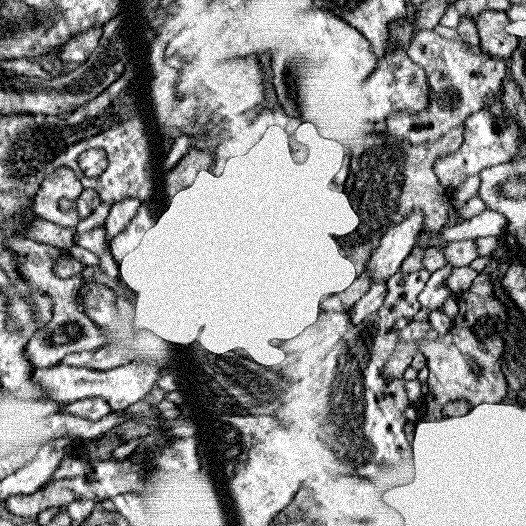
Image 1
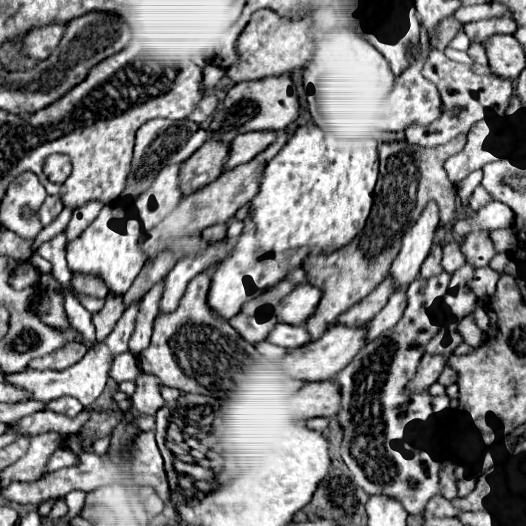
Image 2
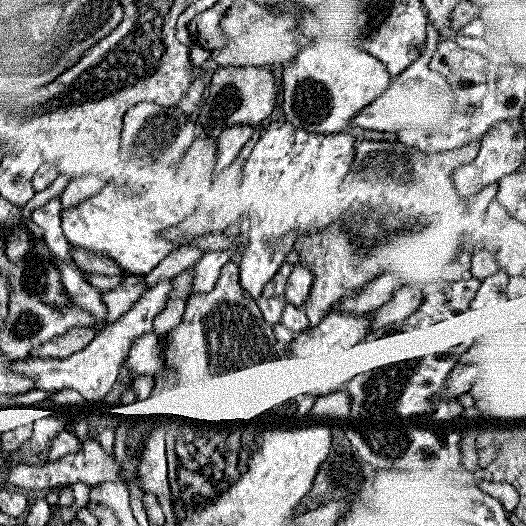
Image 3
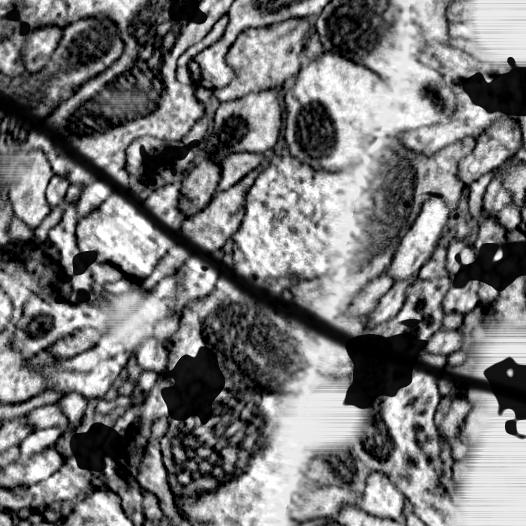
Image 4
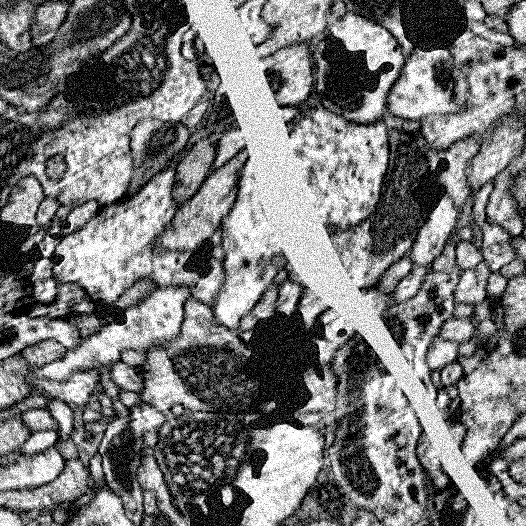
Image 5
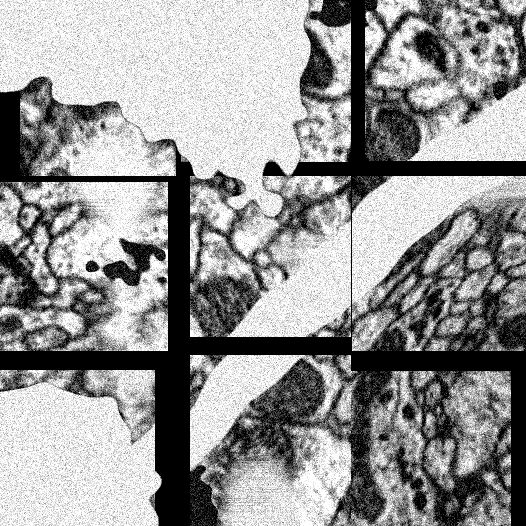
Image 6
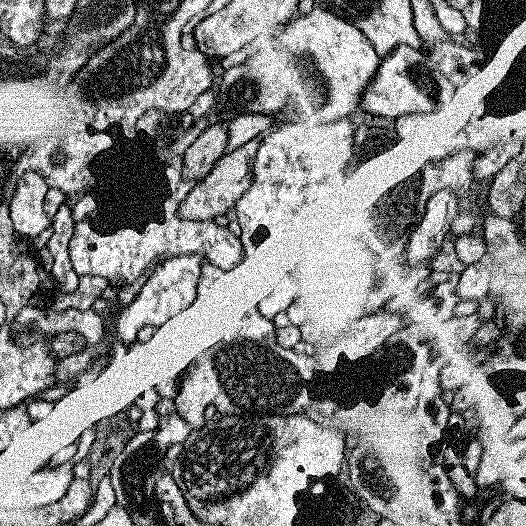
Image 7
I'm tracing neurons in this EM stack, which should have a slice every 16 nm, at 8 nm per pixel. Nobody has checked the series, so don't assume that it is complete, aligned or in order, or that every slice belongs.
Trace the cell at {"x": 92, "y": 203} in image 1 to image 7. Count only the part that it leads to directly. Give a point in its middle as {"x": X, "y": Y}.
{"x": 54, "y": 200}

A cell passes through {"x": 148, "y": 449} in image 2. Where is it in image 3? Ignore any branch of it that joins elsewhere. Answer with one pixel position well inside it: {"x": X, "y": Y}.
{"x": 153, "y": 475}

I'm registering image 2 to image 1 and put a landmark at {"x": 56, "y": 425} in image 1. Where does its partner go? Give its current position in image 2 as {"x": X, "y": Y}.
{"x": 41, "y": 421}

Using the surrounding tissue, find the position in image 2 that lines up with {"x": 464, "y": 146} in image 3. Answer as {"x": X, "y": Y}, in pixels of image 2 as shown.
{"x": 453, "y": 141}

